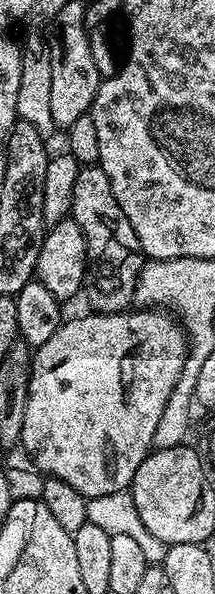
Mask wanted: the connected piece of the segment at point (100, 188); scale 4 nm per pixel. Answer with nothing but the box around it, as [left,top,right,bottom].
[70,165,145,313]

